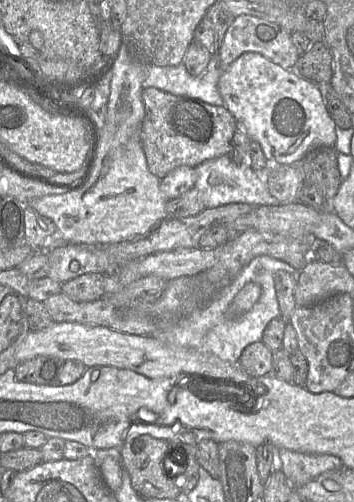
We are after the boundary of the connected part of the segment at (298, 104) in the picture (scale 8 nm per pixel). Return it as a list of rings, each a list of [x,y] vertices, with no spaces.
[[[256,52],[240,55],[217,83],[225,107],[251,140],[257,141],[270,164],[300,163],[312,149],[334,147],[336,125],[317,84],[299,77]]]

